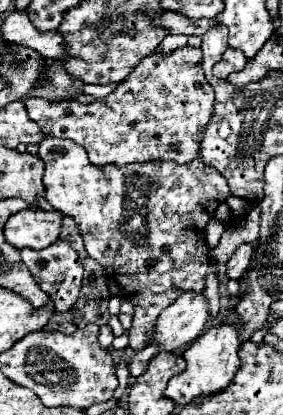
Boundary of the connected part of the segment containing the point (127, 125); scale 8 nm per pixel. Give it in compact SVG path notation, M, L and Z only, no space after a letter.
M179 48L169 56L161 56L159 50L147 56L145 62L123 80L117 92L91 104L79 104L77 100L45 100L27 98L25 106L29 118L41 126L47 136L69 138L81 144L91 164L125 166L131 162L171 160L177 164L189 164L199 158L199 144L207 124L211 122L215 98L213 88L205 80L199 48Z

